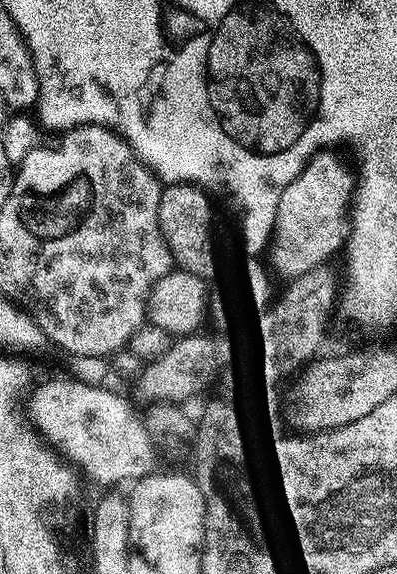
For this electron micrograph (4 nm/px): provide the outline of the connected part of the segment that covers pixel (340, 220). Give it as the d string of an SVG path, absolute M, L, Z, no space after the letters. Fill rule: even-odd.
M320 150L315 153L314 156L308 160L307 164L303 169L299 171L297 174L297 178L294 180L292 184L288 188L285 189L285 208L287 204L287 213L282 213L281 219L278 221L277 227L273 233L273 239L270 241L269 244L269 253L271 252L271 264L270 267L274 269L276 273L277 271L281 272L285 276L303 276L306 277L308 274L306 272L311 272L314 268L319 268L322 266L323 263L326 262L330 256L335 256L344 251L345 245L347 243L348 236L351 235L351 224L353 221L353 197L356 195L357 192L357 176L354 171L353 173L347 169L347 164L345 161L342 160L341 157L338 156L338 151L335 150Z

